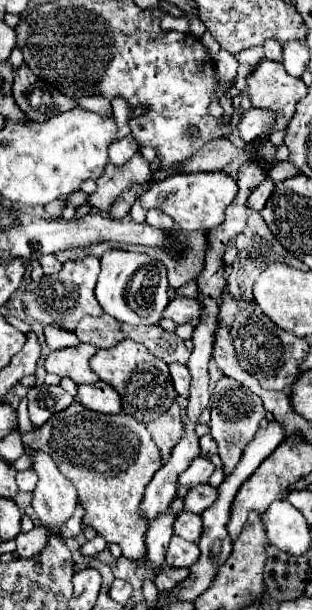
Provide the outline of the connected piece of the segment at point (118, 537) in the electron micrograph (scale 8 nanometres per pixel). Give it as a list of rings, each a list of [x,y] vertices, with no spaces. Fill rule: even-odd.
[[[75,402],[63,412],[53,414],[33,432],[33,436],[27,432],[21,438],[29,448],[51,454],[59,466],[59,472],[73,482],[85,508],[83,524],[97,530],[97,534],[103,536],[107,544],[119,544],[125,558],[143,560],[143,554],[147,554],[147,546],[143,542],[147,522],[141,520],[139,506],[147,482],[151,482],[155,470],[159,470],[163,464],[159,448],[155,446],[145,424],[137,422],[129,414],[103,416]],[[97,460],[113,464],[113,470],[117,472],[113,476],[101,472],[103,468],[95,466]]]

